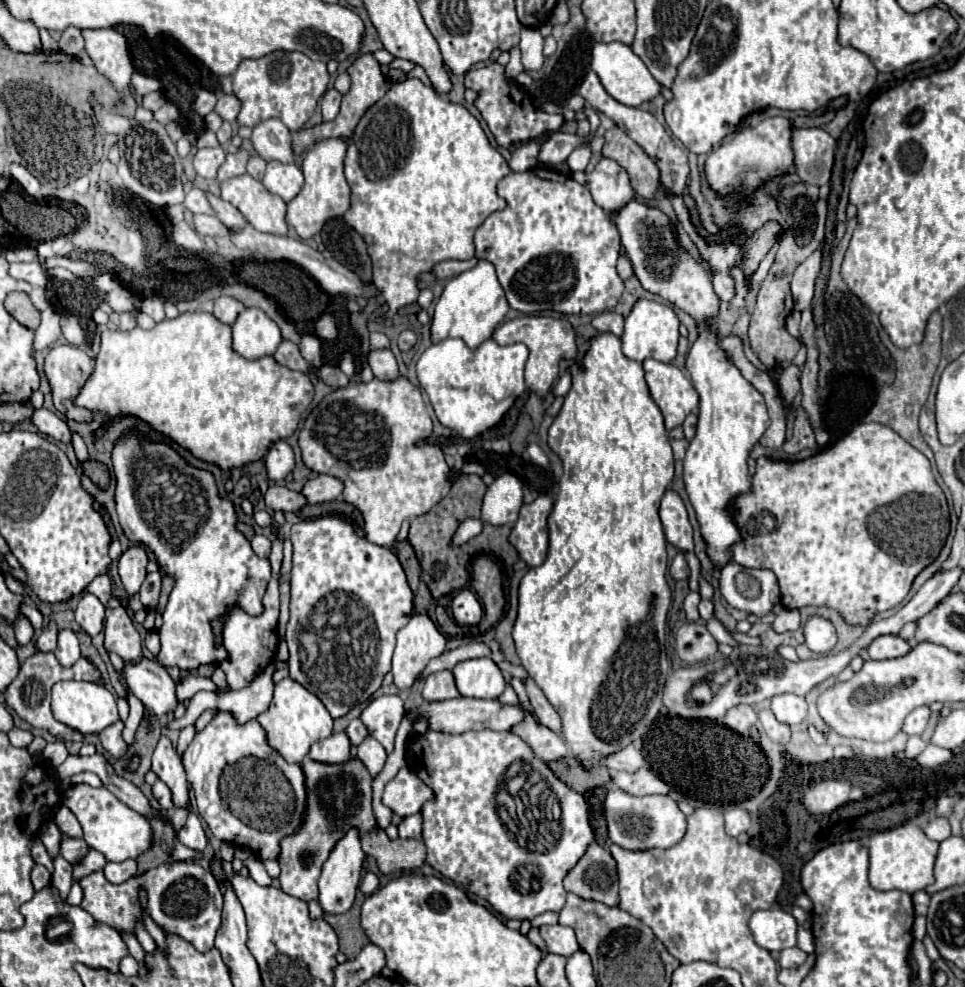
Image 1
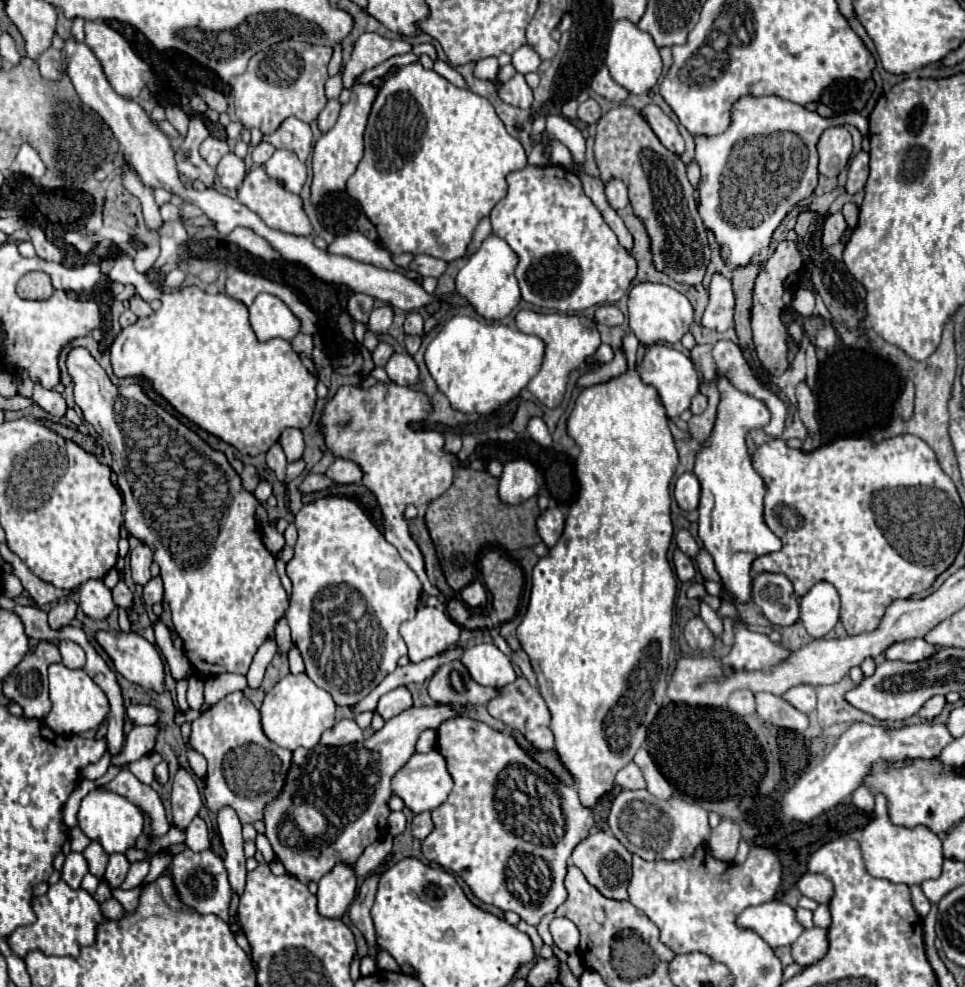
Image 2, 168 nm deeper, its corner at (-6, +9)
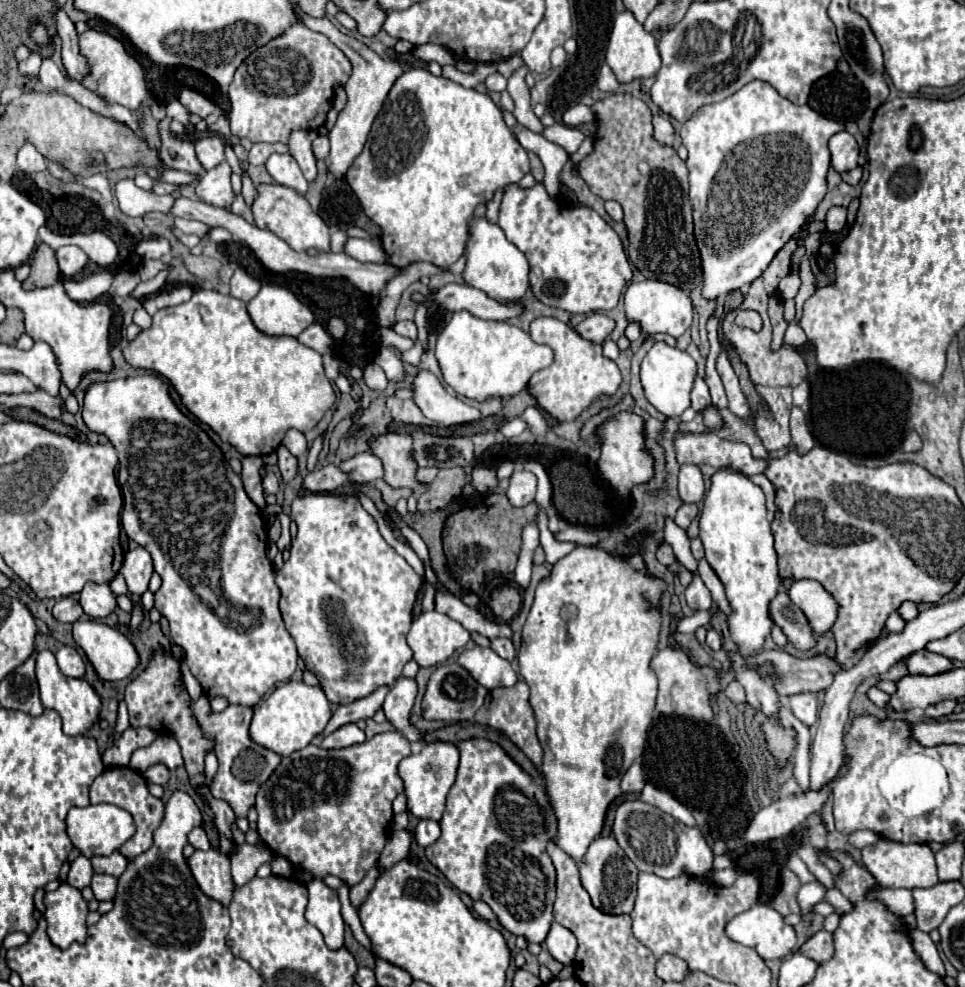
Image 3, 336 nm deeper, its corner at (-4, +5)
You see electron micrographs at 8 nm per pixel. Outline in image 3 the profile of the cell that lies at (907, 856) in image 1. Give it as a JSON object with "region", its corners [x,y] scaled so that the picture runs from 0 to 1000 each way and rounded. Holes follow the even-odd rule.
{"region":[[[912,850],[910,856],[893,860],[893,874],[899,880],[899,884],[908,891],[908,895],[912,895],[912,899],[949,901],[949,899],[966,899],[972,895],[968,864],[958,854],[937,856],[937,854]]]}

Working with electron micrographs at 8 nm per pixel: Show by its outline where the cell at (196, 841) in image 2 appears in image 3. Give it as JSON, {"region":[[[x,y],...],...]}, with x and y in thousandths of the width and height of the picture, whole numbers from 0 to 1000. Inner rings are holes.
{"region":[[[203,838],[197,846],[195,846],[195,852],[201,856],[201,860],[209,860],[209,862],[216,862],[218,860],[218,852],[211,844],[209,838]]]}

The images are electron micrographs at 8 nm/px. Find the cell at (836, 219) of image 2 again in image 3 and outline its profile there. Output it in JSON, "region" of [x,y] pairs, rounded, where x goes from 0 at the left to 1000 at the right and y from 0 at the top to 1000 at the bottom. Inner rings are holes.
{"region":[[[862,210],[856,218],[856,232],[858,234],[870,234],[877,228],[877,210]]]}

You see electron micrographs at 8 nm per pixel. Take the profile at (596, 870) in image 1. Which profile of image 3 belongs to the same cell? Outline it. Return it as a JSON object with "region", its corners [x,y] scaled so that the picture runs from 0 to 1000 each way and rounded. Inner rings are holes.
{"region":[[[620,848],[609,858],[605,870],[601,872],[601,891],[609,907],[613,909],[613,917],[630,927],[645,927],[655,925],[657,911],[659,911],[659,893],[661,880],[651,870],[647,860],[638,854],[636,848]]]}

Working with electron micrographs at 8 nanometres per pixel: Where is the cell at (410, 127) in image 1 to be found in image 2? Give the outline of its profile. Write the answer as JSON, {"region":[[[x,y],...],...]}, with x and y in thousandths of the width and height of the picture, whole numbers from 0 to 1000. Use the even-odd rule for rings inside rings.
{"region":[[[427,64],[419,70],[415,70],[412,74],[408,74],[406,78],[400,80],[400,84],[396,86],[396,90],[390,96],[390,102],[385,106],[383,119],[381,119],[381,127],[379,127],[379,135],[377,135],[377,159],[371,165],[369,175],[361,181],[361,198],[365,202],[369,202],[379,220],[385,224],[385,228],[392,234],[394,246],[406,256],[406,258],[415,258],[415,256],[427,256],[427,258],[448,258],[454,262],[462,262],[462,264],[470,264],[475,260],[483,260],[485,256],[485,248],[489,246],[489,238],[493,228],[497,226],[497,222],[506,220],[510,210],[524,200],[524,177],[533,171],[541,171],[545,169],[545,155],[543,149],[539,147],[537,141],[533,141],[524,131],[522,125],[516,121],[516,117],[512,114],[512,108],[508,106],[506,100],[485,92],[485,90],[475,90],[470,86],[466,86],[460,78],[456,78],[454,74],[450,74],[448,70],[439,70],[435,64]]]}

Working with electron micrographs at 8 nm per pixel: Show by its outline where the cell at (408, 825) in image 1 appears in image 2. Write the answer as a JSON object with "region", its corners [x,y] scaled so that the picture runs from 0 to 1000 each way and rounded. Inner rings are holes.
{"region":[[[433,824],[429,830],[427,830],[427,846],[431,850],[441,850],[441,846],[446,846],[448,842],[448,830],[446,830],[446,824]]]}

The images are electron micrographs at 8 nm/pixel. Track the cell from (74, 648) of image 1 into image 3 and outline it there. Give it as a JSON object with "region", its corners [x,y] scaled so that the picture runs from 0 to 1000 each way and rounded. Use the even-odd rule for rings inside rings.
{"region":[[[64,656],[64,658],[58,662],[58,668],[60,668],[62,680],[64,680],[68,686],[79,686],[79,688],[85,688],[85,686],[87,686],[87,672],[85,672],[85,668],[83,668],[83,664],[79,662],[77,656]]]}

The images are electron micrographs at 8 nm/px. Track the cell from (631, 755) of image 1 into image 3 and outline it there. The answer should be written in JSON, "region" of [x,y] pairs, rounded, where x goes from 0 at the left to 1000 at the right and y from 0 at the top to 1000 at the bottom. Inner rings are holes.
{"region":[[[669,793],[663,810],[669,812],[669,814],[674,814],[674,816],[678,816],[678,818],[682,818],[684,822],[696,826],[698,830],[707,832],[707,834],[713,836],[713,838],[719,838],[719,836],[721,836],[721,830],[717,828],[717,822],[715,822],[713,818],[709,818],[705,812],[701,812],[694,803],[684,801],[684,799],[680,799],[680,797],[674,795],[674,793]]]}

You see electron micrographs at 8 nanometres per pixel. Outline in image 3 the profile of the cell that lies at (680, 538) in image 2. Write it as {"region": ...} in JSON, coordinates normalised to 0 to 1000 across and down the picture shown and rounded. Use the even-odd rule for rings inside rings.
{"region":[[[707,510],[707,512],[703,514],[703,518],[701,518],[698,528],[701,528],[701,532],[705,532],[707,536],[713,536],[715,528],[717,528],[721,522],[723,522],[723,512],[721,512],[721,510]]]}

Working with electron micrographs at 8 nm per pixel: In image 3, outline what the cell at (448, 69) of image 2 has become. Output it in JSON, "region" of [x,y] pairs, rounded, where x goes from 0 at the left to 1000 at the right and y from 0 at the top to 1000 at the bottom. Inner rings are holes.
{"region":[[[514,73],[507,76],[502,85],[507,93],[520,93],[525,88],[525,80]]]}

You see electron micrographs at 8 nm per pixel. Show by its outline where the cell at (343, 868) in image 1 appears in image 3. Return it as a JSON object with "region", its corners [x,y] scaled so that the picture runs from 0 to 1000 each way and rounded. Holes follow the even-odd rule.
{"region":[[[332,891],[319,895],[321,915],[317,921],[317,931],[330,939],[336,955],[342,961],[356,959],[356,931],[352,927],[352,913],[346,901],[338,899]]]}

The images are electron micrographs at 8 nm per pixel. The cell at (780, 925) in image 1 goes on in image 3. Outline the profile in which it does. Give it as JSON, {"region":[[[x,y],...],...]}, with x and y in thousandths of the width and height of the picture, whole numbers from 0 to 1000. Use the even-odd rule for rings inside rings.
{"region":[[[781,917],[779,921],[763,927],[754,937],[752,937],[752,947],[754,951],[779,959],[792,974],[796,972],[810,972],[815,968],[819,968],[825,961],[825,945],[823,939],[812,935],[812,929],[802,923],[796,917]]]}

